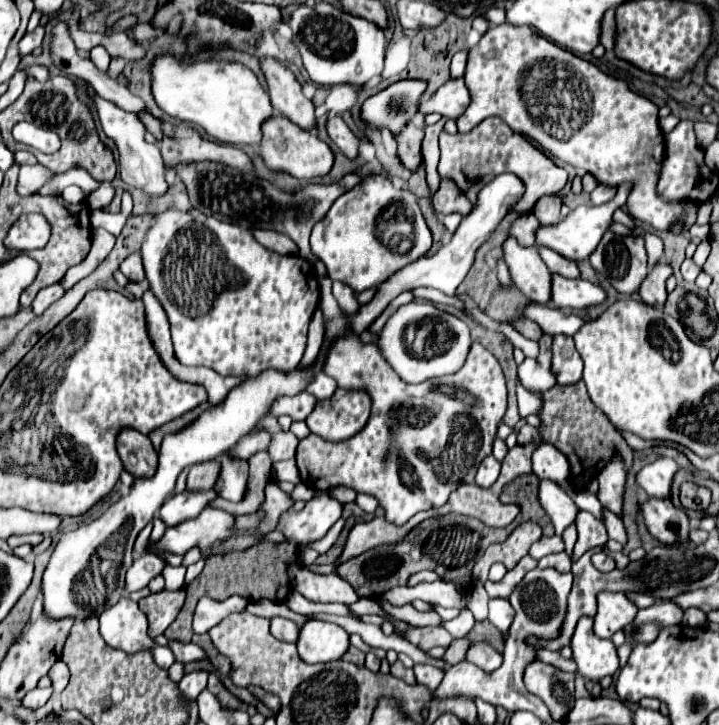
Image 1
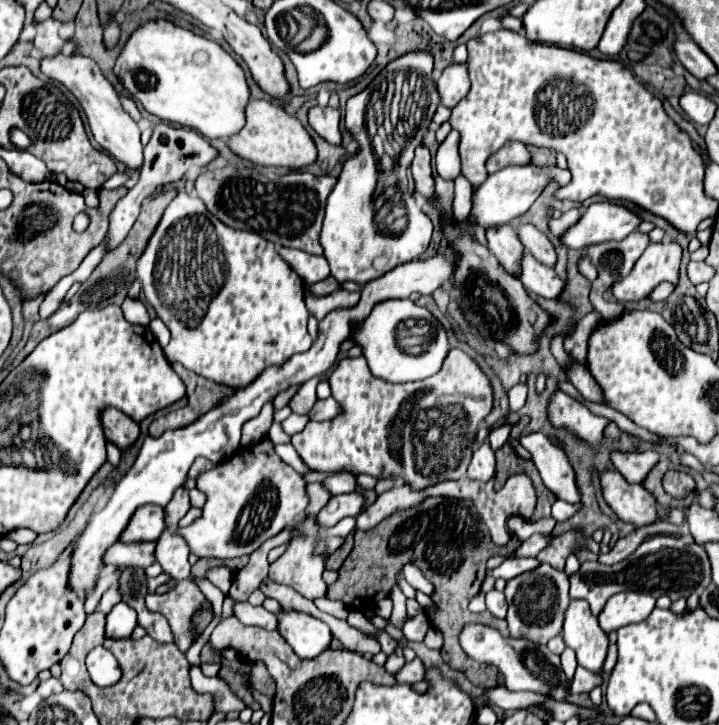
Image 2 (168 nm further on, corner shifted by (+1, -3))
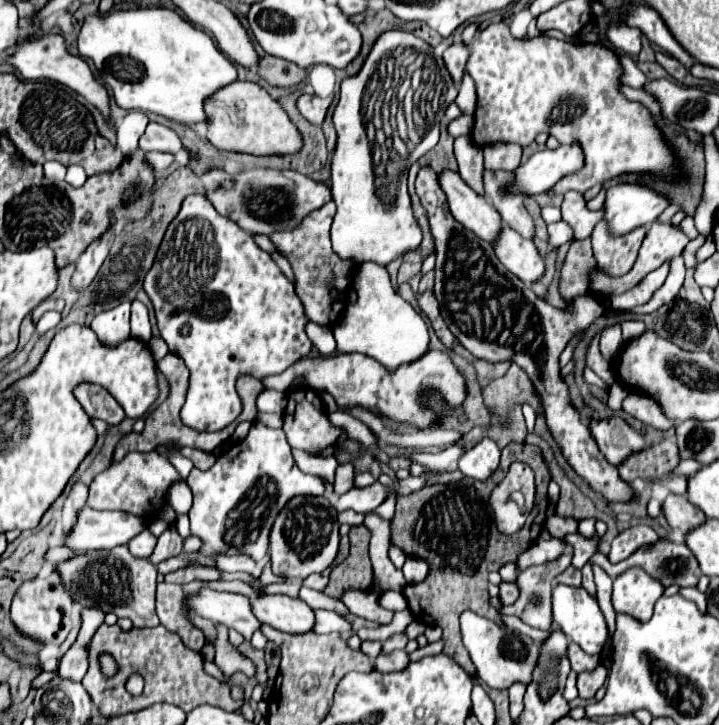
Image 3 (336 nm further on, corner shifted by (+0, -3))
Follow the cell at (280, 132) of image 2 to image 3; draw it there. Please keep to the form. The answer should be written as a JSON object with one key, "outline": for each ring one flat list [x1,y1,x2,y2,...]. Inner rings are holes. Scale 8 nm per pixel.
{"outline":[[235,80,219,88,205,100,205,116,207,116,205,120,207,140,219,150,245,152,255,156,269,154,285,156,301,148,301,134,289,120,287,112,255,82]]}

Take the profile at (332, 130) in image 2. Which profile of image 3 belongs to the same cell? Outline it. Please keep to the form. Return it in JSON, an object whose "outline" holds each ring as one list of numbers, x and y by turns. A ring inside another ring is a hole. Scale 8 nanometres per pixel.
{"outline":[[301,94,299,100,297,100,297,108,299,112,311,122,311,124,317,124,321,126,323,124,323,118,325,118,325,112,331,104,331,96,327,98,319,98,319,96,309,96,309,94]]}

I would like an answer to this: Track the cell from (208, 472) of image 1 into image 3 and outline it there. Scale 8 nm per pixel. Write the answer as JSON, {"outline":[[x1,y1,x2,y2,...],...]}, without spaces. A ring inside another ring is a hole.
{"outline":[[171,526,167,532,163,532,163,534,159,536,159,542,157,542,153,554,149,556,149,560,151,560,151,564,157,566,159,562,163,562,163,560,167,560,167,558,177,556,181,550,183,550,183,540,179,538,175,526]]}

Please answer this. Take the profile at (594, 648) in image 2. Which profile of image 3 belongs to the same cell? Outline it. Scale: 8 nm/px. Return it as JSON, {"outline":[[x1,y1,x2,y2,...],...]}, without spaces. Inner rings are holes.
{"outline":[[557,584,553,588,553,622,565,632,571,642,579,644,587,654,601,654,607,640,607,624,595,596,591,596,585,588,573,588,565,584]]}

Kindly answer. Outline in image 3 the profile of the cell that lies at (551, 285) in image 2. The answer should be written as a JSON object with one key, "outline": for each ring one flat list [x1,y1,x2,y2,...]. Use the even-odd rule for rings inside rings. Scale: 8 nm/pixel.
{"outline":[[503,224,501,232,495,236,491,246,501,264,517,278,521,278,525,284,531,284,543,276,543,258,539,256,533,242,507,228,507,224]]}

